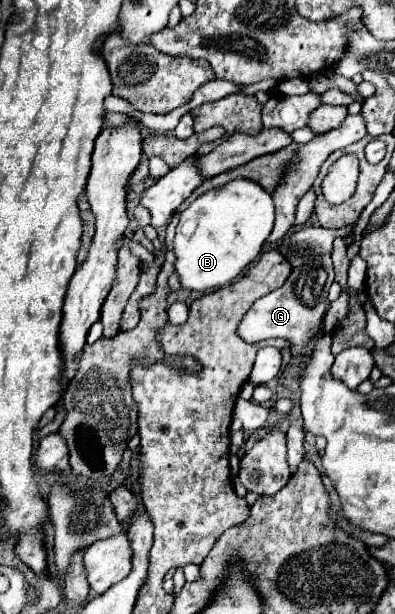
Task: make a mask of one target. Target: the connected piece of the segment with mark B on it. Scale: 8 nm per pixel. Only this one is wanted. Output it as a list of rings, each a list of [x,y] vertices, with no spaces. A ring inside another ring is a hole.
[[[234,179],[224,187],[212,189],[198,197],[186,211],[180,213],[180,221],[174,237],[174,255],[176,255],[176,275],[180,279],[182,289],[186,291],[210,291],[222,285],[228,285],[234,277],[238,277],[248,263],[256,259],[262,249],[262,243],[270,235],[274,225],[274,203],[268,191],[258,187],[258,183],[250,179]]]

